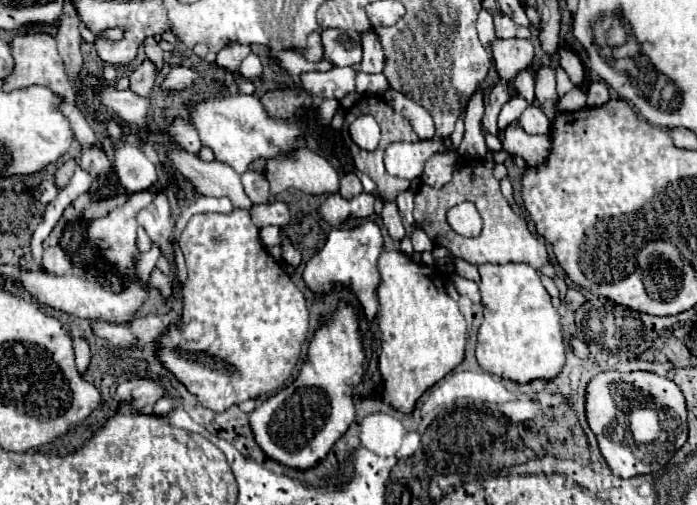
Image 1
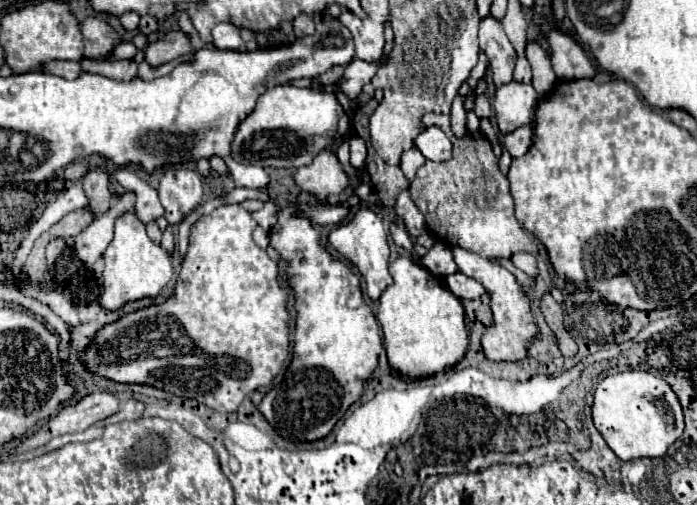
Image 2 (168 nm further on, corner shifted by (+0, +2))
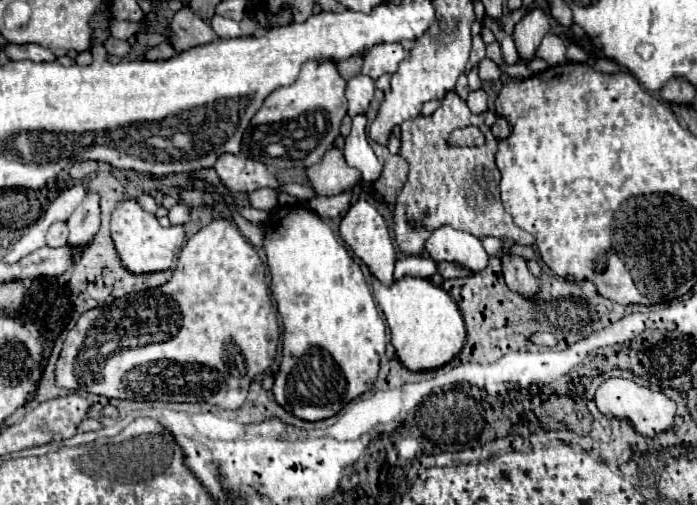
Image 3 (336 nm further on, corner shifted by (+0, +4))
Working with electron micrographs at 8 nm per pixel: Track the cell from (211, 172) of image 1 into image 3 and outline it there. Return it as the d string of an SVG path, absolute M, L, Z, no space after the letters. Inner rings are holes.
M260 188L260 190L254 190L250 194L250 204L254 208L260 208L260 210L274 210L278 206L278 190L274 188Z

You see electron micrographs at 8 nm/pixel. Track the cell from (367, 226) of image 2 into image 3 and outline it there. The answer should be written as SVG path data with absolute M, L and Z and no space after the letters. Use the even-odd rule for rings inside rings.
M366 200L354 202L340 222L340 236L384 286L390 286L394 282L392 272L394 272L394 262L396 262L396 250L394 250L384 218L372 204L368 204Z

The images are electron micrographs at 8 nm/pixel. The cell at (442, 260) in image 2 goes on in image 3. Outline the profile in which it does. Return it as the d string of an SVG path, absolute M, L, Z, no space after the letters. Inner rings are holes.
M406 256L396 262L394 270L394 282L404 276L416 276L416 278L430 278L436 274L436 262L430 256Z

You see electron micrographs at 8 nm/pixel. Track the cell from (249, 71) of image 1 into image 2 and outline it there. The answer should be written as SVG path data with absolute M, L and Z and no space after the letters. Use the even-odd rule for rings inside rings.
M216 24L212 30L214 36L214 46L222 48L222 50L238 50L238 52L246 52L246 44L240 36L240 30L234 24Z

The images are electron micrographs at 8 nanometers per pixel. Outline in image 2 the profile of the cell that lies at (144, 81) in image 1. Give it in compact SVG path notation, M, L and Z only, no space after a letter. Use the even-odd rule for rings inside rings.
M168 32L164 38L148 44L144 48L144 56L146 56L146 62L150 66L160 66L160 64L170 62L170 60L174 60L186 52L192 52L190 40L184 32Z

